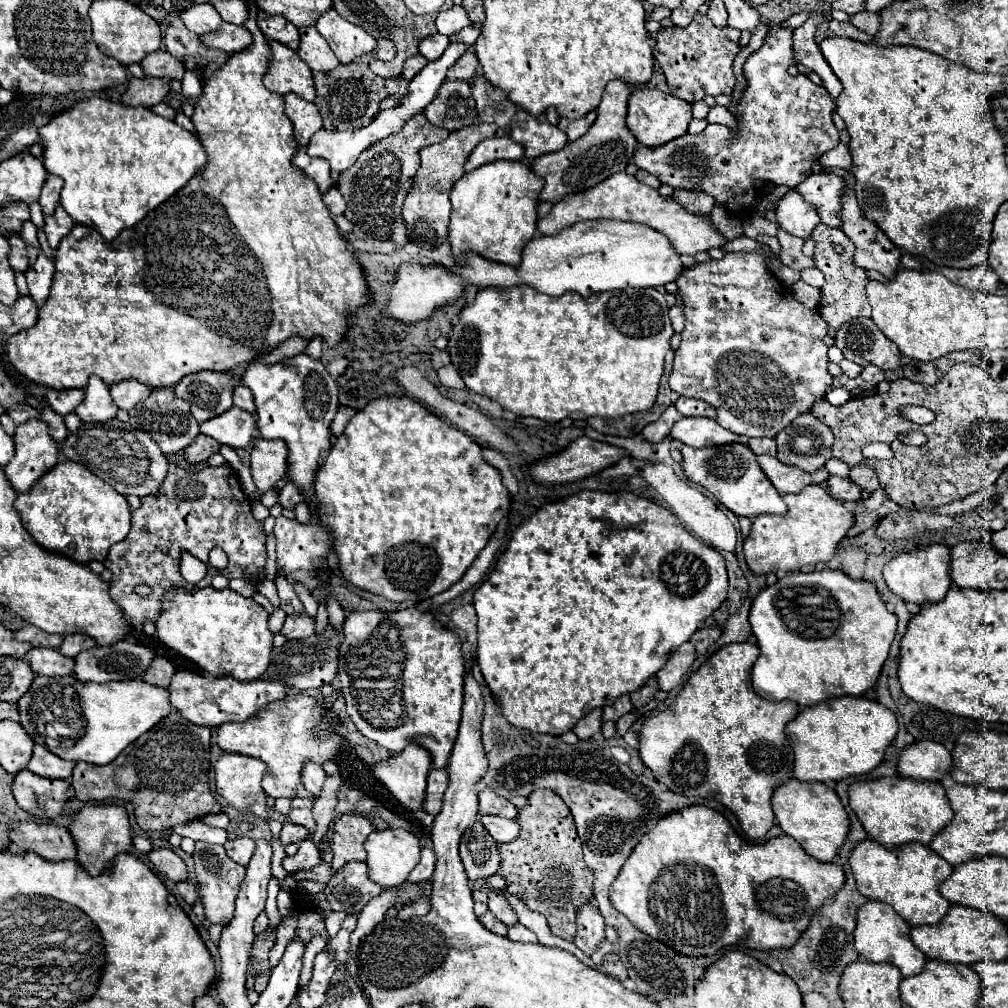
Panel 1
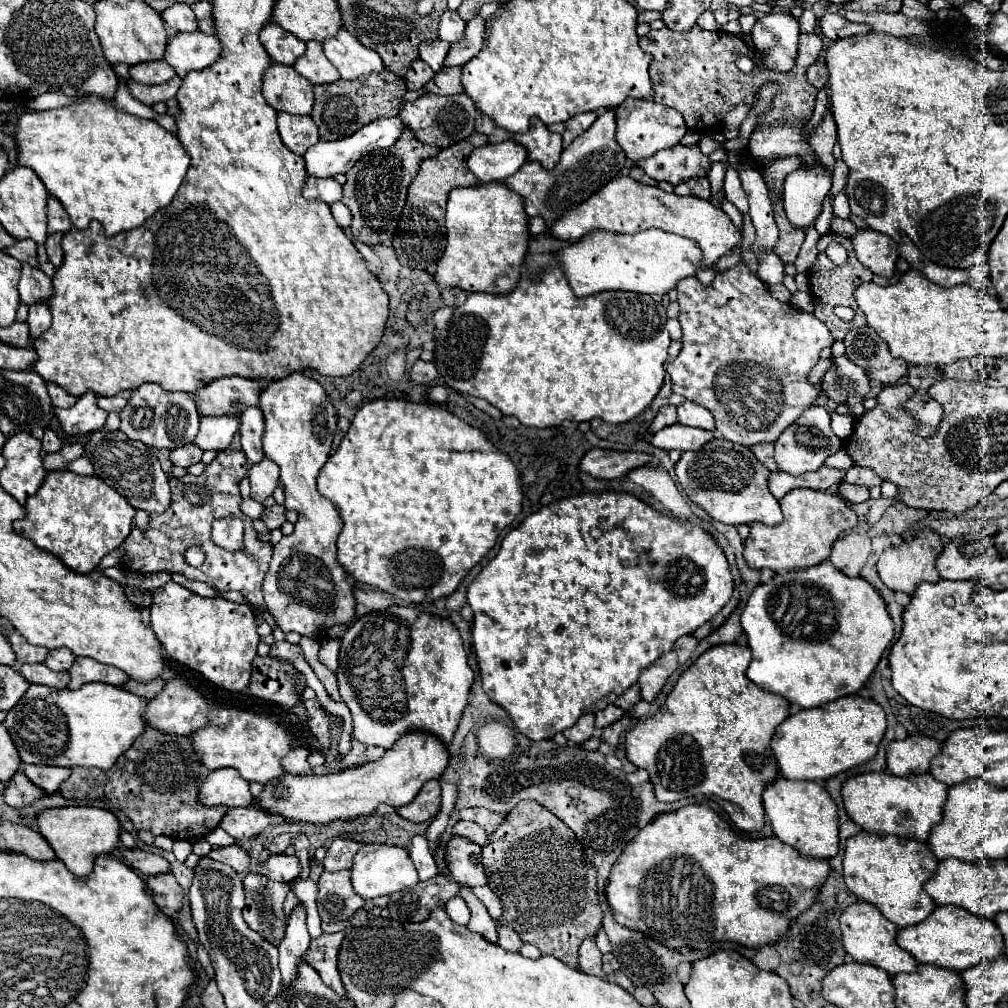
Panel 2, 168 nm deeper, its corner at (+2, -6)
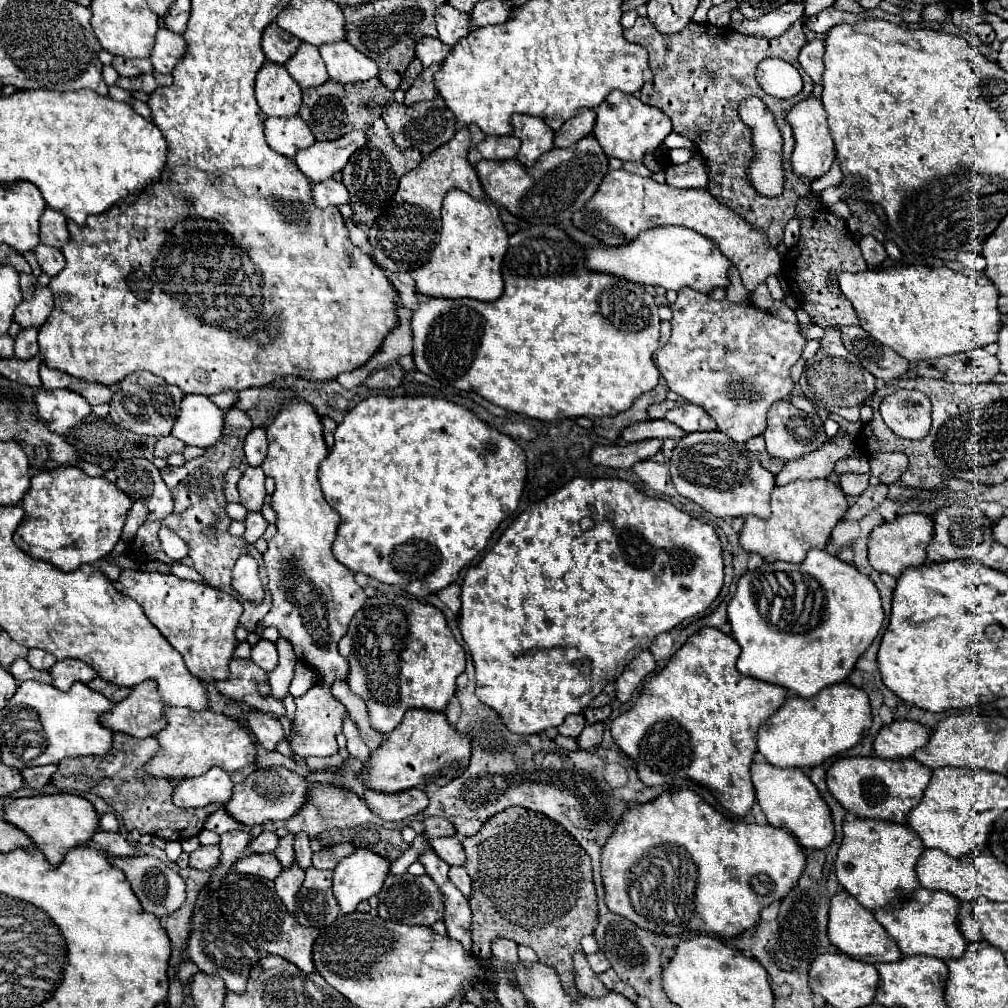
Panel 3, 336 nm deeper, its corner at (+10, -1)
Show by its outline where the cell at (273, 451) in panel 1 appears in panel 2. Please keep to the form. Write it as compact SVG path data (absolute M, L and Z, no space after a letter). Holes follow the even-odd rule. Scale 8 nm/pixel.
M264 457L260 463L254 463L248 471L252 493L250 497L258 503L264 503L266 497L272 495L272 491L278 487L278 465L272 463L272 459Z

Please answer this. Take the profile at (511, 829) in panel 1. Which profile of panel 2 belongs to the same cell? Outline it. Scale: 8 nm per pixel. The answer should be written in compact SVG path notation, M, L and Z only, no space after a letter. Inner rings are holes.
M456 823L456 825L452 827L452 833L466 837L466 839L478 843L480 847L484 847L484 845L488 843L488 837L490 837L490 835L488 835L486 831L482 831L482 827L478 827L476 823Z

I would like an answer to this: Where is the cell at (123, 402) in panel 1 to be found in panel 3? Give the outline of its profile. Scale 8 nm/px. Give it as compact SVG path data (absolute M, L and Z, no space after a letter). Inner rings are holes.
M74 380L70 384L70 390L78 392L80 396L84 396L90 404L106 404L114 394L112 386L98 386L98 384L82 382L82 380Z

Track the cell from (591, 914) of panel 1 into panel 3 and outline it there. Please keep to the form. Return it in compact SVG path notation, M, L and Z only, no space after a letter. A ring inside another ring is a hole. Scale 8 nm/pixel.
M584 952L574 954L574 974L576 974L576 988L578 988L580 994L598 998L598 996L604 996L604 994L610 992L610 990L606 990L606 986L602 986L598 976L588 966Z

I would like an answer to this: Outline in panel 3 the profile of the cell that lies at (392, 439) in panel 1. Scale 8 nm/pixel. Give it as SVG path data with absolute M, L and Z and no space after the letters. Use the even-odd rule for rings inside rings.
M370 396L356 404L346 416L344 422L338 424L336 444L330 450L328 458L320 464L320 484L326 496L326 502L340 514L340 526L334 540L334 556L352 572L364 572L384 584L398 586L412 596L428 596L446 586L450 586L460 570L468 566L488 544L492 532L500 526L504 518L508 518L520 502L524 484L526 484L526 454L524 450L506 434L500 434L496 428L482 422L476 414L458 406L447 399L434 396Z

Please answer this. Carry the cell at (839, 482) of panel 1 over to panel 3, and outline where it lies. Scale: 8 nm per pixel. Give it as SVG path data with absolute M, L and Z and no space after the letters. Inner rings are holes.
M842 474L840 486L848 496L860 496L868 488L870 474Z

